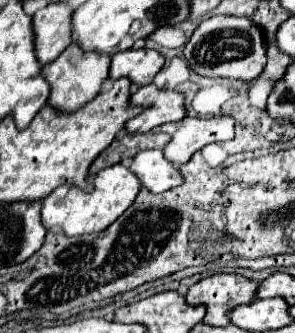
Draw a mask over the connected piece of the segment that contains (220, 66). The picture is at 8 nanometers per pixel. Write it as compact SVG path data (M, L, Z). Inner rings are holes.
M212 16L194 30L184 46L184 58L200 76L254 80L266 66L266 44L262 30L254 26L252 20L236 16Z

